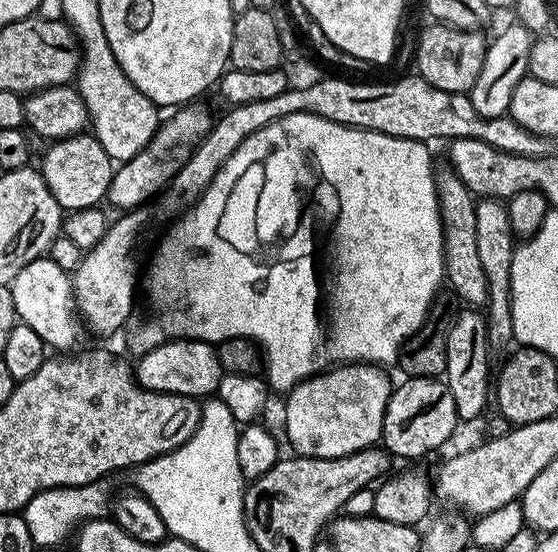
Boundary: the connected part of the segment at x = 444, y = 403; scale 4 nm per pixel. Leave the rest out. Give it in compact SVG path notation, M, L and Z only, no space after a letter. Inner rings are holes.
M414 376L403 381L405 384L395 385L391 398L388 399L386 414L384 415L384 435L382 444L393 457L424 456L435 448L440 448L456 432L458 417L454 398L450 398L450 390L443 379L431 376Z

